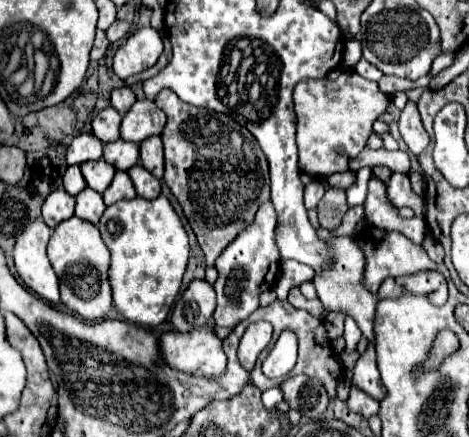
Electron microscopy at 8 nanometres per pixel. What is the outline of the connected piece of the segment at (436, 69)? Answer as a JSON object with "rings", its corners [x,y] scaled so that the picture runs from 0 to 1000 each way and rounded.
{"rings":[[[945,119],[945,124],[936,124],[928,137],[923,137],[923,151],[919,151],[919,160],[915,160],[915,169],[919,174],[928,174],[928,169],[936,169],[945,156],[953,156],[962,142],[966,142],[966,119]]]}

